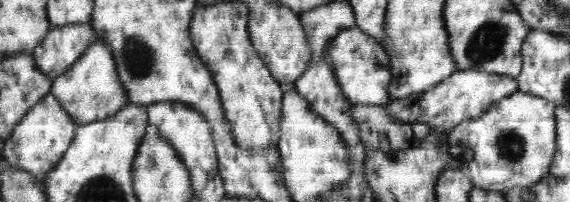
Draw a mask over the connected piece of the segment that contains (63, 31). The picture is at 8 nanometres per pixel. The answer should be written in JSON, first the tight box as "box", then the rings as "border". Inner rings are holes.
{"box":[32,24,95,79],"border":[[[73,24],[55,27],[44,36],[43,42],[35,48],[32,56],[36,68],[47,79],[61,76],[87,50],[95,40],[90,24]]]}

